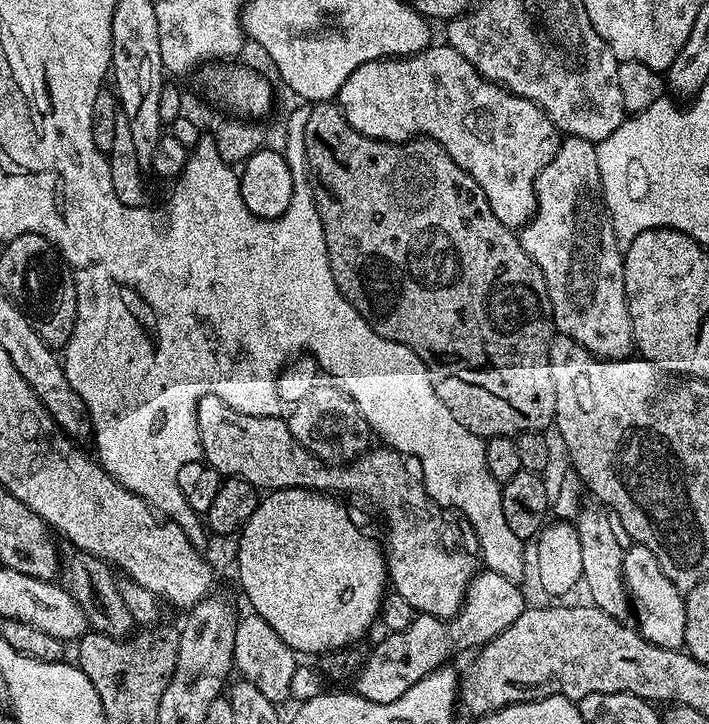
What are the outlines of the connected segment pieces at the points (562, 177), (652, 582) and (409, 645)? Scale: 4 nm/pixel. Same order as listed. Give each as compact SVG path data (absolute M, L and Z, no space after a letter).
M564 136L560 149L549 164L536 175L536 213L519 229L520 244L542 270L550 294L552 323L561 336L578 342L587 352L602 360L627 360L633 355L632 323L624 285L624 258L612 229L612 219L604 204L598 174L596 144L586 138Z
M632 544L624 553L624 584L628 587L628 598L631 607L636 612L635 627L640 635L646 637L654 646L663 648L683 649L684 631L686 630L686 606L684 605L685 593L676 588L666 574L662 574L662 566L658 566L658 558L646 550L646 546Z
M425 612L413 615L410 626L404 632L388 632L386 638L365 659L364 667L354 678L354 691L357 696L366 698L375 704L389 704L414 682L426 678L435 668L443 668L449 663L450 658L444 654L444 636L436 636L436 621L441 617L431 616Z

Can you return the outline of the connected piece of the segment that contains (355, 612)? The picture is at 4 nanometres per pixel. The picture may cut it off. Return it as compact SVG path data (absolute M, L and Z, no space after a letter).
M278 488L269 491L261 499L259 506L250 514L250 518L240 529L238 539L240 545L236 548L236 572L240 575L240 588L244 591L244 596L248 599L248 604L255 615L260 616L290 646L293 652L303 654L303 652L316 652L323 654L326 652L335 652L342 648L355 645L356 639L367 630L373 623L377 623L380 615L380 603L386 595L386 581L388 580L388 570L384 563L384 554L379 543L371 544L362 533L356 529L354 521L348 517L348 512L339 504L339 499L322 492L311 492L305 488Z

